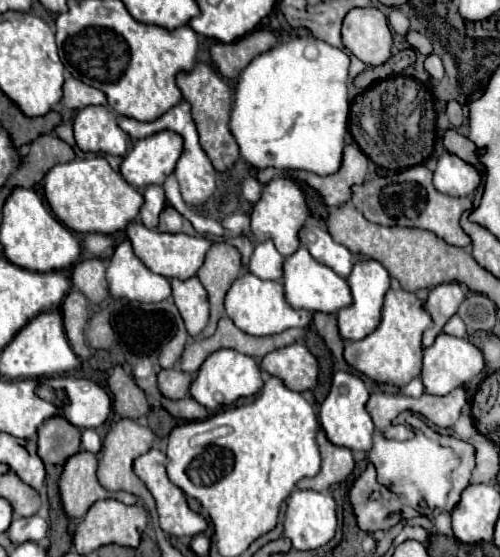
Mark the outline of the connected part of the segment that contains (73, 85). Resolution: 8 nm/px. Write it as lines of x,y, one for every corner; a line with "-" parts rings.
75,77
65,79
61,103
69,111
77,111
77,109
83,109
87,105
105,105
105,107
109,107
107,97
105,97
103,91
99,91
91,85
85,85
83,81
79,81

